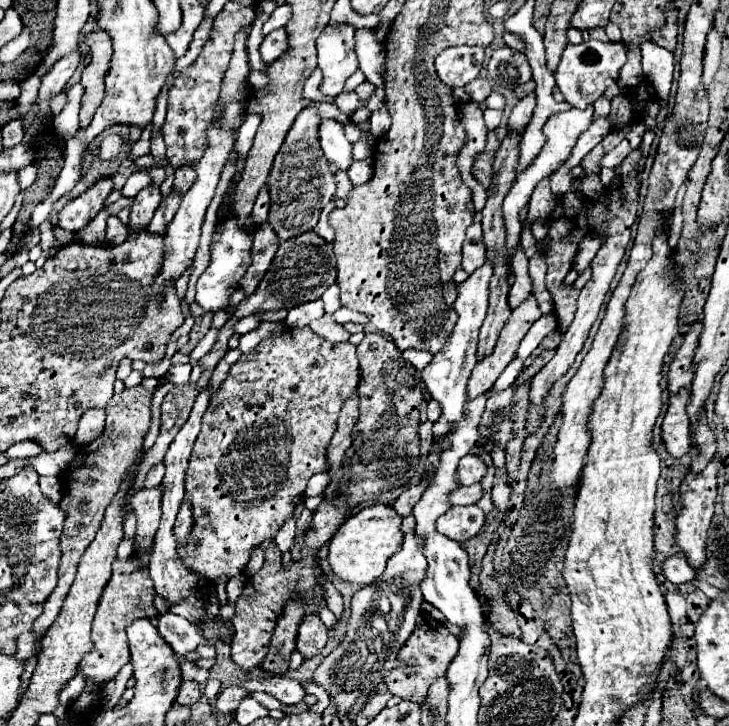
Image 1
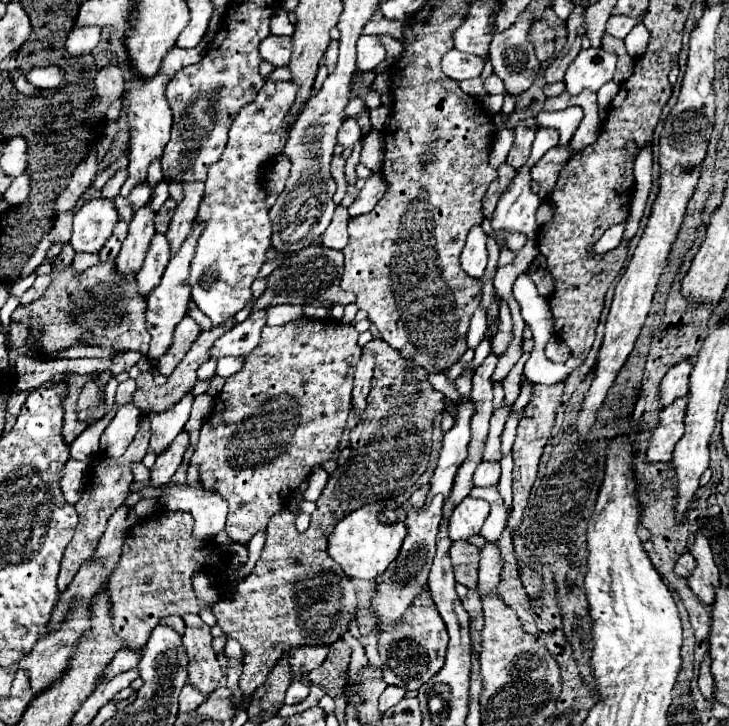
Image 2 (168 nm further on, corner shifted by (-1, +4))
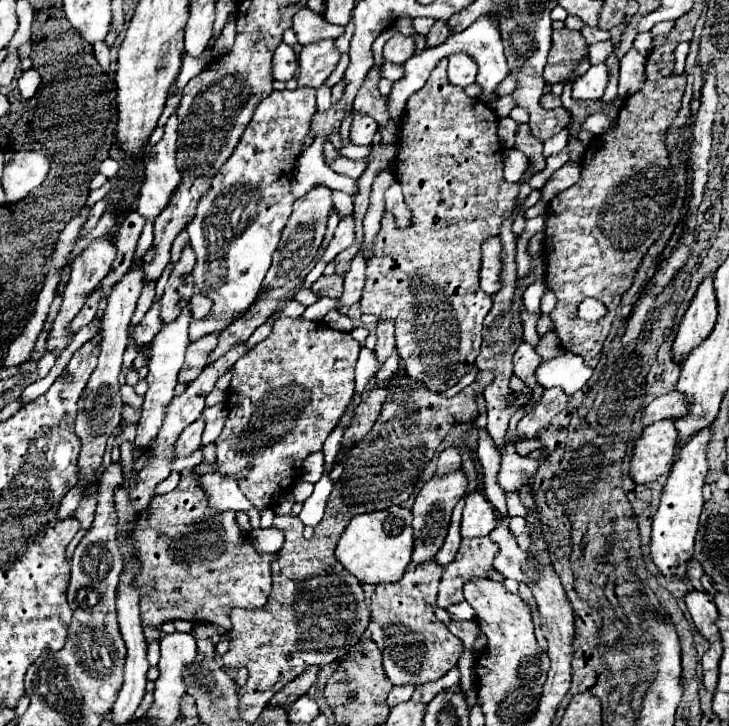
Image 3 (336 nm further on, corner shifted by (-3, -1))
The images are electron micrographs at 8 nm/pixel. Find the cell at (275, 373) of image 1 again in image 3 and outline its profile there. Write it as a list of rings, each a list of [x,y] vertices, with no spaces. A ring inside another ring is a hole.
[[[284,317],[274,325],[270,337],[260,341],[248,357],[242,357],[234,365],[234,377],[228,389],[230,415],[216,439],[216,461],[218,473],[234,475],[242,493],[258,507],[258,511],[274,507],[282,495],[290,493],[302,475],[304,459],[314,451],[322,451],[326,437],[332,433],[354,395],[354,367],[358,353],[358,341],[354,341],[350,333],[330,329],[320,321],[308,321],[304,317]]]

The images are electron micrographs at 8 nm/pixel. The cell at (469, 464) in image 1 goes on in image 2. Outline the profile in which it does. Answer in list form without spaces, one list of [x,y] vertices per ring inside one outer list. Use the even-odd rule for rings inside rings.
[[[482,460],[474,472],[474,486],[490,486],[500,478],[500,462]]]

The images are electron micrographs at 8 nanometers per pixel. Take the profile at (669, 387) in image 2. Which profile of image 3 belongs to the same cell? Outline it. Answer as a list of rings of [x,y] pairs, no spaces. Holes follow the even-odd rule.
[[[668,393],[668,395],[660,395],[656,397],[654,405],[648,405],[642,413],[642,425],[648,427],[656,421],[662,419],[678,419],[686,413],[686,401],[682,393]]]

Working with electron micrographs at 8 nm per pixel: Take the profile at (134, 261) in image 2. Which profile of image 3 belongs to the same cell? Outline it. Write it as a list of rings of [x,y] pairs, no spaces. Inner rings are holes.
[[[136,265],[134,269],[130,269],[122,281],[112,289],[110,297],[108,297],[108,305],[106,305],[106,315],[102,321],[102,333],[104,333],[104,341],[100,343],[100,361],[96,371],[92,373],[80,401],[78,401],[78,417],[76,417],[76,435],[80,437],[82,443],[82,451],[78,457],[78,481],[84,487],[84,493],[90,489],[90,485],[98,483],[96,471],[102,465],[102,455],[104,455],[104,447],[106,441],[112,433],[112,429],[116,425],[120,425],[120,413],[122,413],[122,399],[120,399],[120,383],[118,383],[118,375],[122,369],[122,355],[126,349],[126,341],[128,341],[128,325],[130,319],[134,315],[136,309],[136,301],[142,293],[142,265]]]

